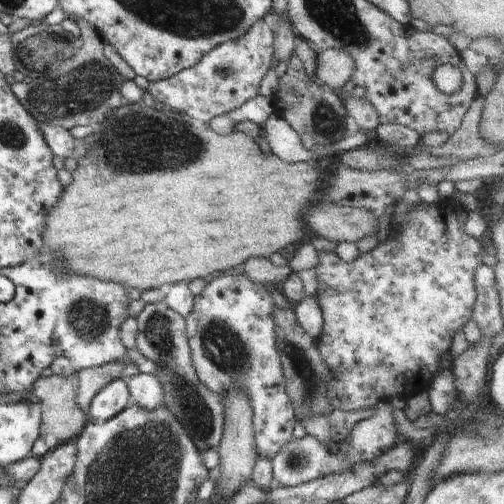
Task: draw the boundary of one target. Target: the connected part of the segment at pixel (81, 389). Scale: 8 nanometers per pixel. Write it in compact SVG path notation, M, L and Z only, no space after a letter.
M112 361L99 367L80 369L77 371L79 385L76 400L79 407L86 414L91 398L96 396L98 391L104 388L110 381L120 379L126 364L128 362L122 361L119 363L118 361Z

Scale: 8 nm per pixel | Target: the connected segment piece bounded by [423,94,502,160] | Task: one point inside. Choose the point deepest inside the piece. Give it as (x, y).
(465, 143)

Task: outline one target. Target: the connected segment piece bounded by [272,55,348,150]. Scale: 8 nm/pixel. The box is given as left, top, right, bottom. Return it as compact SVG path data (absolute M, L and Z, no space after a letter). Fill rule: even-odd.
M296 55L288 60L286 72L279 78L279 87L272 95L275 112L291 124L305 149L312 150L316 145L330 146L347 136L347 110L341 94L308 79L302 61Z

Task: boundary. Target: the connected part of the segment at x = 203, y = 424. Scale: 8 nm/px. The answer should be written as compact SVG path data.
M157 301L155 303L146 303L144 309L140 311L135 319L137 322L137 337L135 349L138 350L140 354L143 354L146 358L148 358L148 360L152 360L152 362L158 364L158 371L154 374L159 378L159 381L162 383L162 388L164 391L163 402L172 411L175 419L178 419L182 423L186 434L188 434L188 436L192 439L192 442L194 442L195 447L199 450L203 462L204 452L206 452L206 450L208 450L209 448L214 448L214 450L216 450L217 446L219 445L220 439L222 438L224 410L222 400L217 394L214 394L214 392L206 388L206 385L198 378L198 375L194 370L194 365L192 364L192 359L189 351L187 332L185 329L185 318L183 316L180 316L180 314L178 314L177 312L174 312L174 310L172 310L164 301Z

